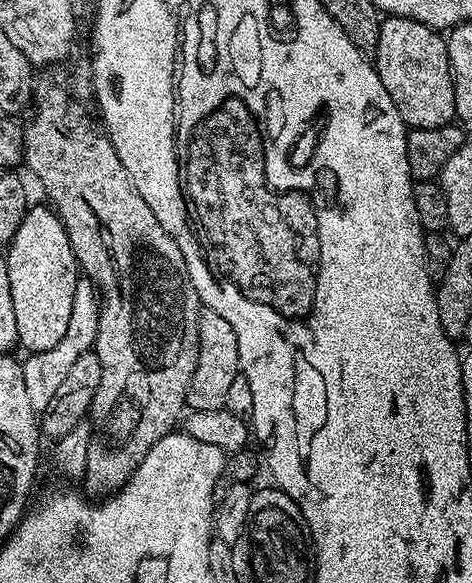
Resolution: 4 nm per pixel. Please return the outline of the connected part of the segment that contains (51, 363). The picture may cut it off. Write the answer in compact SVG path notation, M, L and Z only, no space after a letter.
M81 279L73 291L73 311L69 311L69 327L65 327L65 336L61 343L49 347L49 351L32 353L22 358L23 374L25 375L25 388L29 395L29 403L33 403L36 414L42 415L45 407L53 400L53 394L61 388L61 382L69 370L73 368L73 362L81 359L81 355L92 352L95 348L97 331L99 330L99 303L101 297L97 292L97 286L91 281Z

